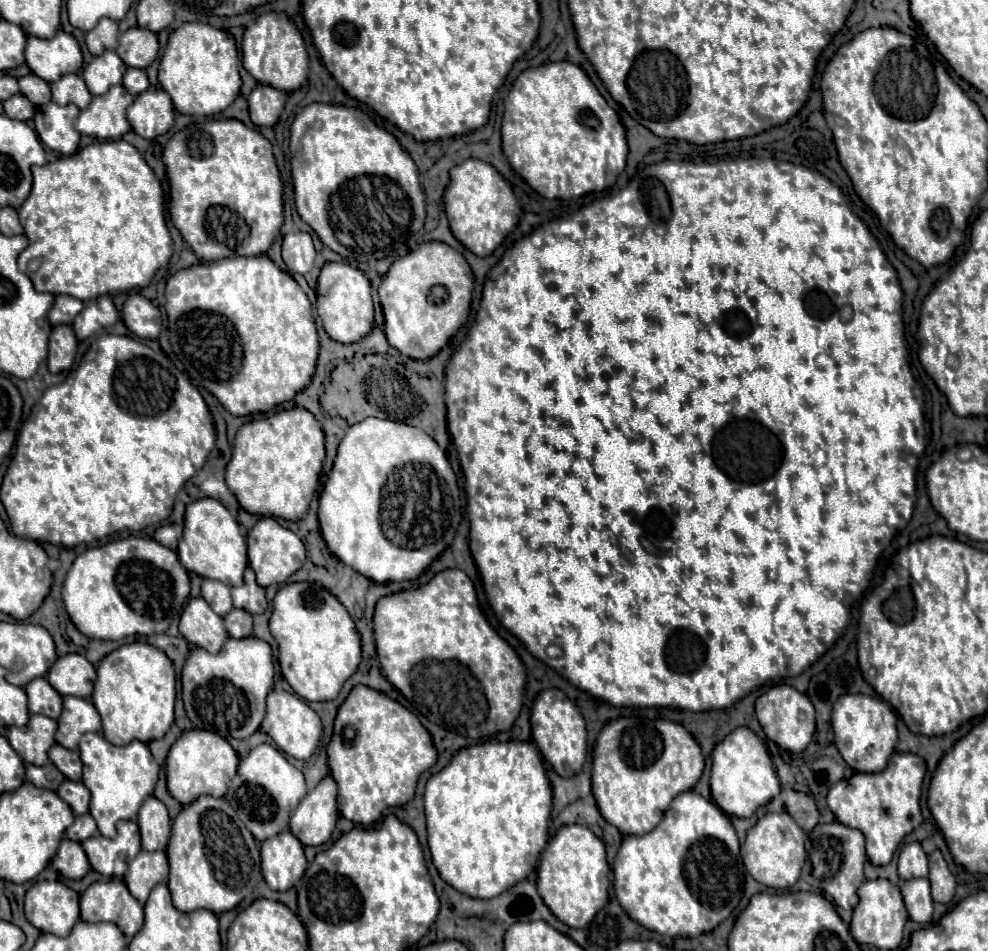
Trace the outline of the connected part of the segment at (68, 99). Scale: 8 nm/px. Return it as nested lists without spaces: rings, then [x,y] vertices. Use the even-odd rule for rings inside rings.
[[[66,74],[54,84],[52,88],[52,100],[56,104],[78,104],[78,108],[86,108],[92,100],[92,94],[88,92],[84,80],[78,74]]]

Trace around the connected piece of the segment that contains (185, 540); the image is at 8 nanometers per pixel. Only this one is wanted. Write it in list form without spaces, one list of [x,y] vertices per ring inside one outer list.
[[[202,498],[186,506],[184,536],[178,542],[178,558],[188,572],[196,572],[202,578],[222,580],[224,584],[242,584],[242,574],[248,566],[246,540],[240,534],[236,518],[214,498]]]

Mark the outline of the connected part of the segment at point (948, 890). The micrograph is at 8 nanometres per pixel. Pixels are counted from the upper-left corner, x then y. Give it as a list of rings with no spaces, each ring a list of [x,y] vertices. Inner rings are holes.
[[[934,850],[928,858],[930,858],[930,876],[928,876],[928,880],[930,880],[930,886],[932,886],[934,902],[948,904],[954,896],[954,890],[956,890],[956,878],[948,870],[948,864],[946,864],[944,856],[940,854],[940,850]]]

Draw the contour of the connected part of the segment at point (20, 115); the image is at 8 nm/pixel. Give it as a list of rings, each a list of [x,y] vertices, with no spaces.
[[[14,94],[4,102],[4,114],[14,120],[30,120],[34,112],[34,104],[30,104],[30,100],[26,100],[26,96],[22,94]]]

